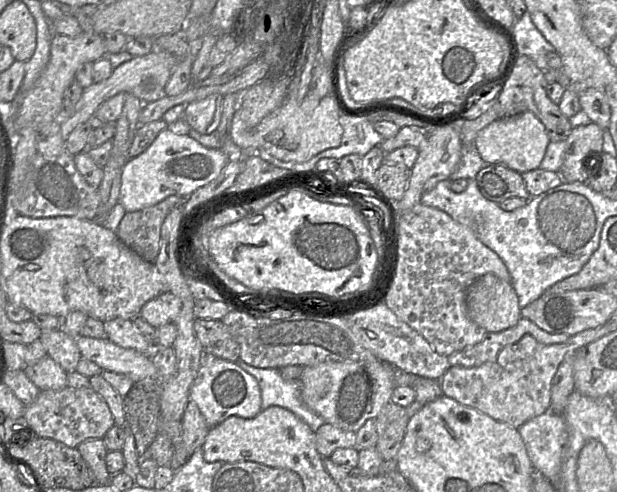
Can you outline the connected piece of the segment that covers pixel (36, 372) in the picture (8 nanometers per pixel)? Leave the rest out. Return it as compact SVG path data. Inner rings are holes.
M48 355L28 366L25 373L40 391L67 387L68 373Z

